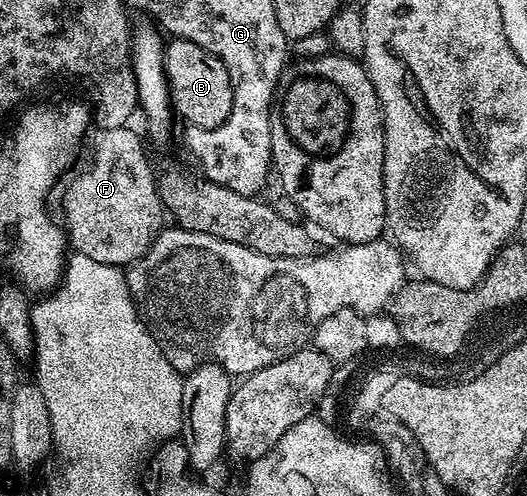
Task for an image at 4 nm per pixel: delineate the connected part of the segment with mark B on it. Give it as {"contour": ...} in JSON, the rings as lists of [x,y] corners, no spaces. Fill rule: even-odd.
{"contour":[[[172,38],[166,44],[163,52],[163,60],[165,61],[165,73],[167,74],[167,84],[171,90],[171,102],[173,111],[176,116],[179,115],[187,123],[192,123],[192,128],[200,131],[208,131],[214,127],[220,127],[229,117],[229,113],[233,109],[233,85],[231,78],[227,72],[227,66],[213,53],[209,53],[209,49],[205,49],[199,43],[194,43],[191,39]]]}

